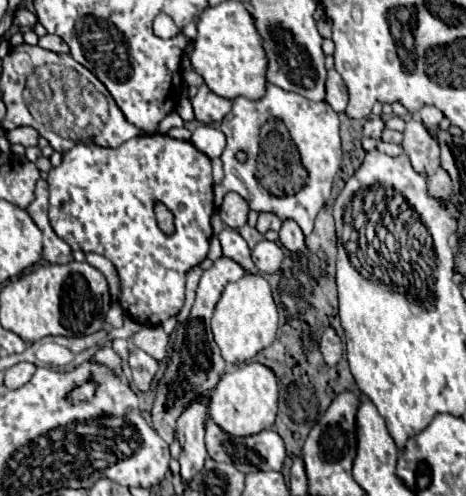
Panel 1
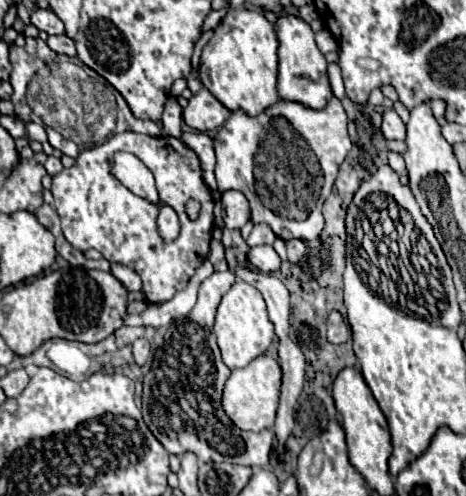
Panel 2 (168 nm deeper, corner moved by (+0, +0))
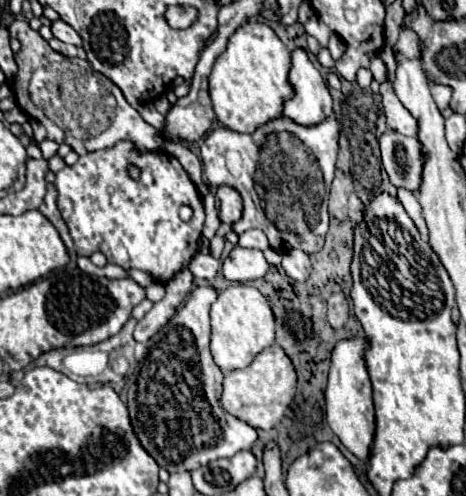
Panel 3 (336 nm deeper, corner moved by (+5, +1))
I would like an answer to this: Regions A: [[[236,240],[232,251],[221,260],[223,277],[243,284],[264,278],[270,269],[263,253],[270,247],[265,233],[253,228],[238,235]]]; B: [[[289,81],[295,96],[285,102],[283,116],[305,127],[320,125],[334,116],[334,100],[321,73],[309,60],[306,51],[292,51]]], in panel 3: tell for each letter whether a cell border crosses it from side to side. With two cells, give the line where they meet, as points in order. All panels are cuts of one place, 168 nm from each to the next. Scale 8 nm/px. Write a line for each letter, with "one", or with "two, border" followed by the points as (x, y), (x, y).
A: two, border (236, 244), (243, 247), (258, 248), (262, 252)
B: one

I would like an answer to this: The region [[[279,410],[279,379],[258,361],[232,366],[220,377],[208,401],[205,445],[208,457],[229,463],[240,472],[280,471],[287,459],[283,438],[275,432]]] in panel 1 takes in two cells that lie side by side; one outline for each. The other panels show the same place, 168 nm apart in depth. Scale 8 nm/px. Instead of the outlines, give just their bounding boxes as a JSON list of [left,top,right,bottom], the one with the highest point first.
[[208,361,279,437],[205,415,287,475]]

